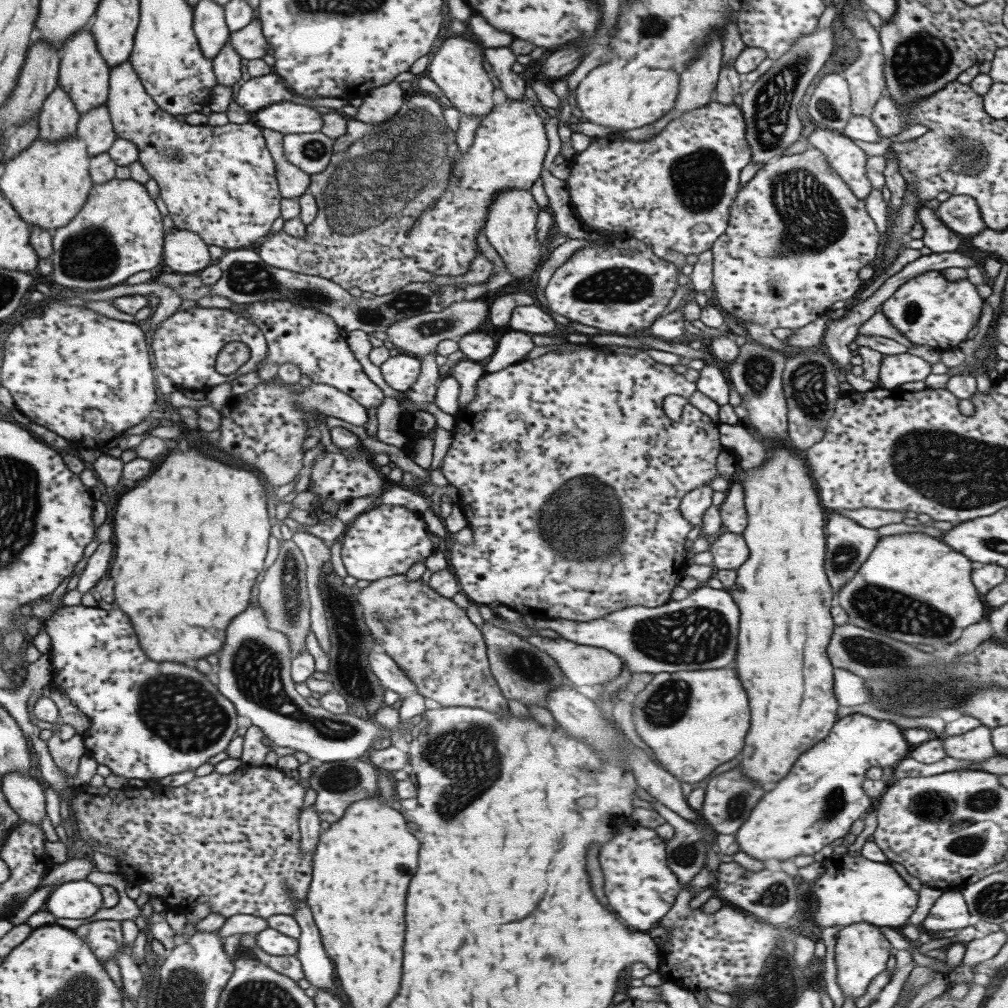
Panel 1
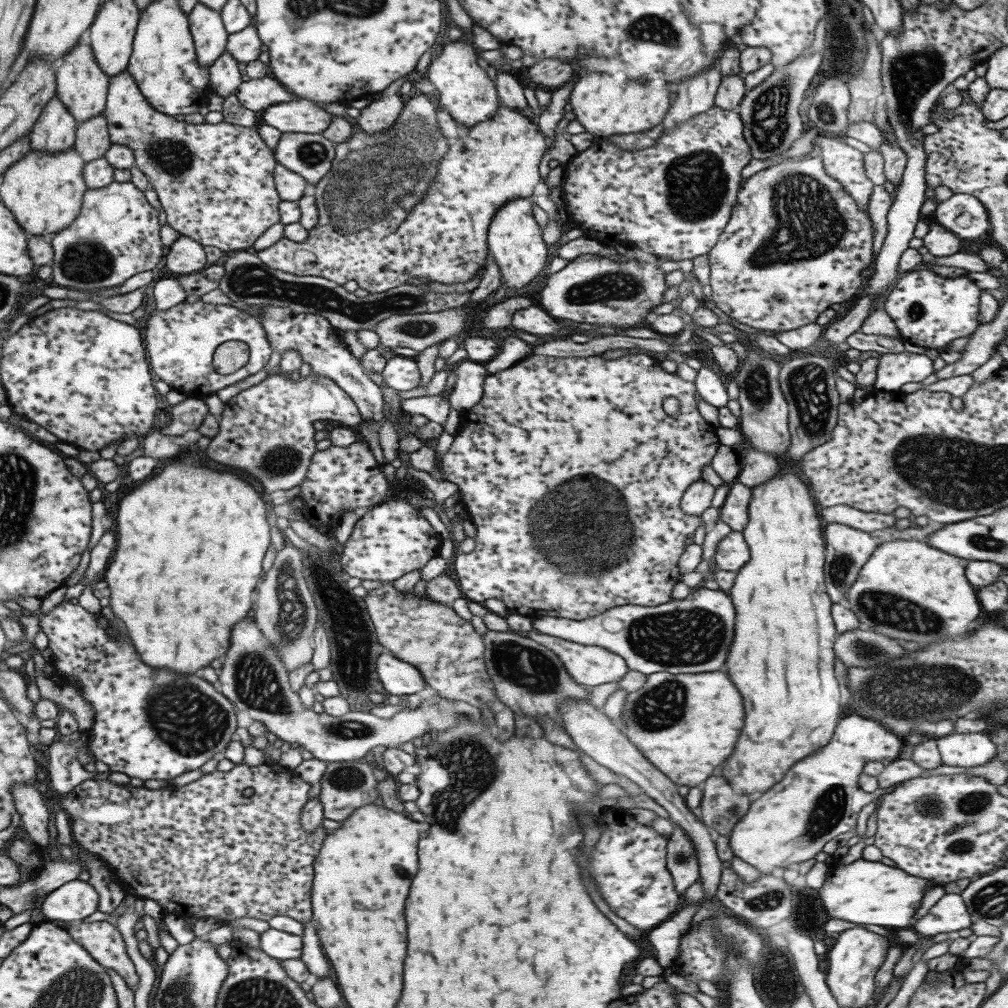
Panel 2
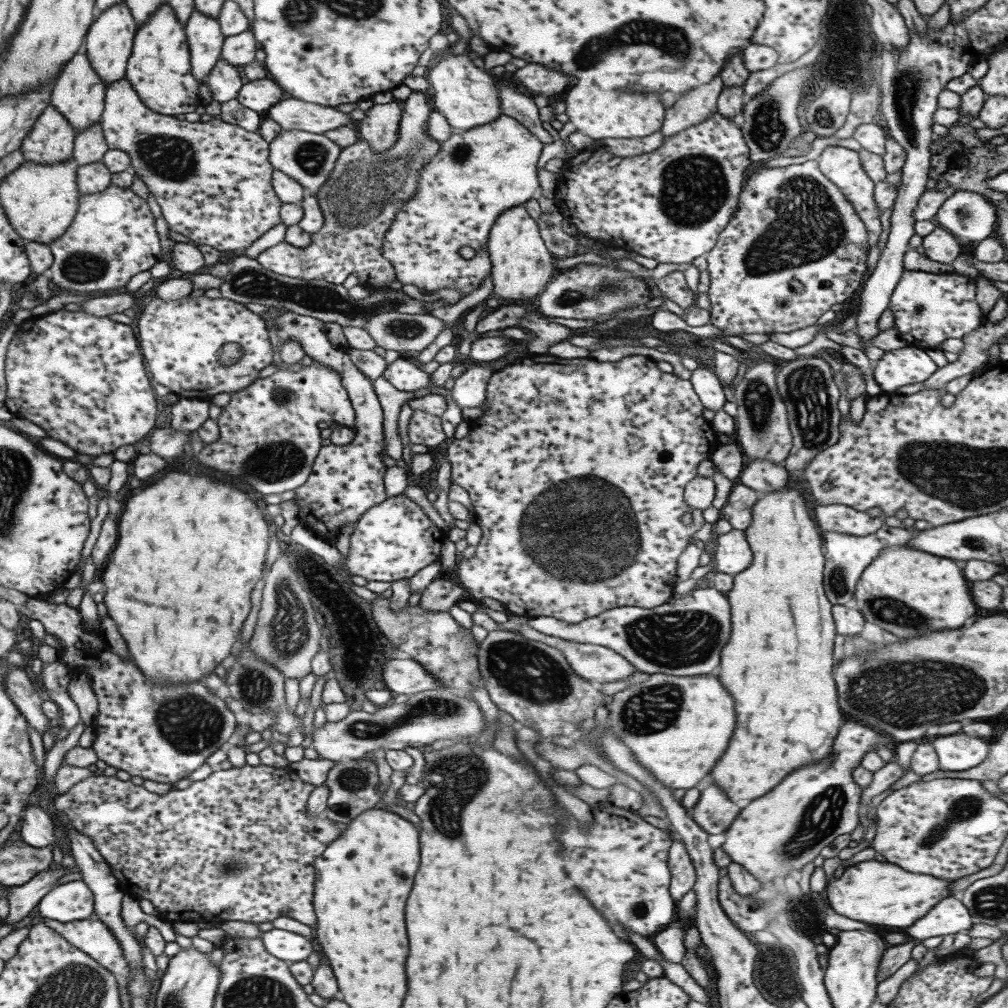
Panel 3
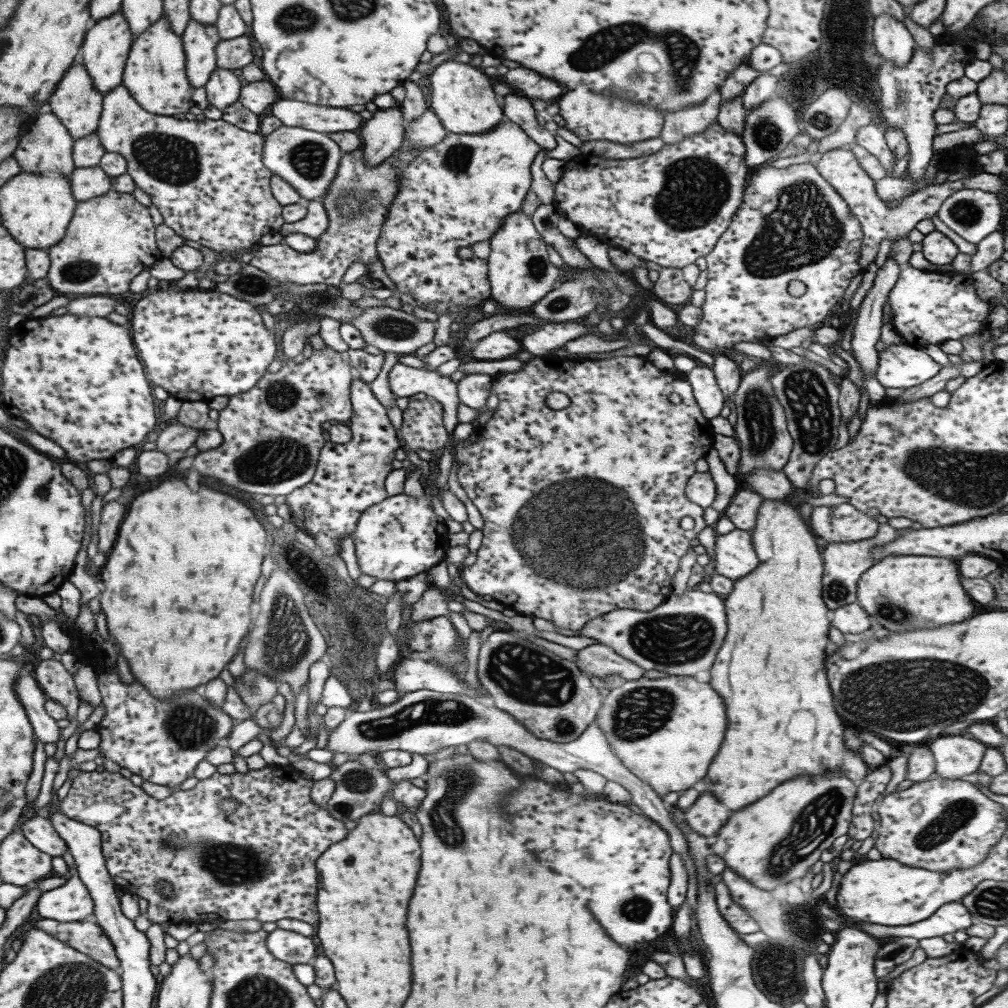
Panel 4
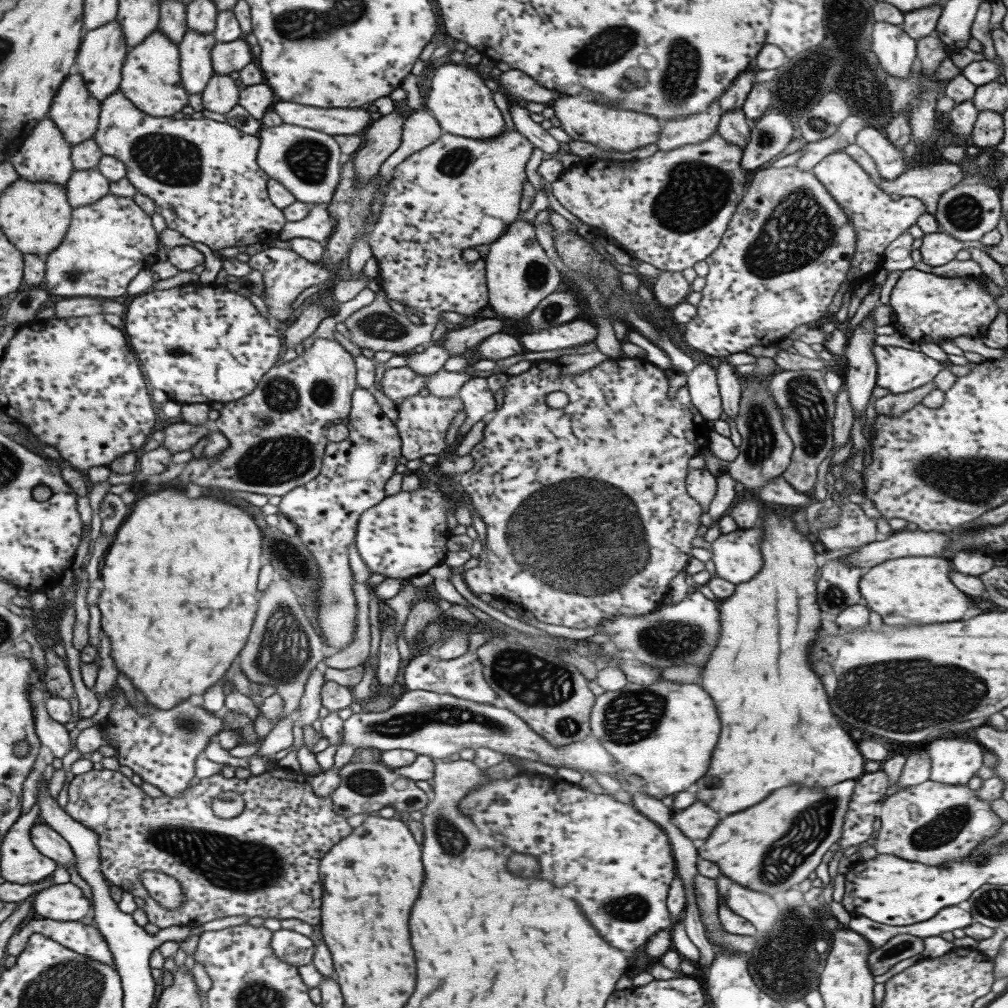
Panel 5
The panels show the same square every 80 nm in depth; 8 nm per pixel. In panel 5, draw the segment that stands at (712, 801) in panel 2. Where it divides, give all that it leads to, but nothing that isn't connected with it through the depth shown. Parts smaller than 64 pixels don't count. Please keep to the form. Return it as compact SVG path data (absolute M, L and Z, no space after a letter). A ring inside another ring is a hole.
M700 800L692 802L681 811L673 812L671 816L671 824L674 824L687 840L693 842L707 839L718 822L719 816L715 814L715 810Z

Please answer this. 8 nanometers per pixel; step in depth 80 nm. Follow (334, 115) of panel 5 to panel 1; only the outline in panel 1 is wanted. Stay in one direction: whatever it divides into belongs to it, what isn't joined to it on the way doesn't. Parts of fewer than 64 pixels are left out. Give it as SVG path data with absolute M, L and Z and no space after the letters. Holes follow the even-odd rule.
M281 101L267 105L253 113L254 123L263 129L279 132L281 135L319 132L322 117L309 106Z

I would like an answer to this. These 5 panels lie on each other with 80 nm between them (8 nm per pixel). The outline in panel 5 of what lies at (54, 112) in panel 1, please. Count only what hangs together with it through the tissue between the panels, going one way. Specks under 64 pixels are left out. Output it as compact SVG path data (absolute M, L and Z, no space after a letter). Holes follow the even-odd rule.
M51 117L43 119L38 125L35 132L9 158L20 176L31 182L54 182L66 186L75 171L71 143L68 143Z

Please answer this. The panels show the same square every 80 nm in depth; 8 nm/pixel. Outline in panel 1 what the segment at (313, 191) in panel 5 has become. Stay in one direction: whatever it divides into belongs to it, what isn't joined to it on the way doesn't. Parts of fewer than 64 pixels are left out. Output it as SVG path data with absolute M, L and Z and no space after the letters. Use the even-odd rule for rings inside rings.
M320 131L282 136L284 158L300 168L305 174L321 172L329 162L332 153L332 141Z

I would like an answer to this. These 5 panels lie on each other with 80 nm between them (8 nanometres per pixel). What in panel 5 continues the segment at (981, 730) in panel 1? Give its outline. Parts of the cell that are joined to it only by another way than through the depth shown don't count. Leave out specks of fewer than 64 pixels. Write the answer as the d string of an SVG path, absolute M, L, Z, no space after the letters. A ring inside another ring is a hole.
M957 738L933 739L924 749L930 758L929 778L952 785L966 784L979 770L985 750L977 742Z

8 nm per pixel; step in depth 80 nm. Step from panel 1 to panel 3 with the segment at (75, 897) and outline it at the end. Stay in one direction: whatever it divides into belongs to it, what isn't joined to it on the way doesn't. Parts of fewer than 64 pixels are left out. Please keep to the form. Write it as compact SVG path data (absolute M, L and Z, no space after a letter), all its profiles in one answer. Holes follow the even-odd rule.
M82 880L67 882L43 897L38 912L45 919L62 923L83 921L94 912L94 895Z

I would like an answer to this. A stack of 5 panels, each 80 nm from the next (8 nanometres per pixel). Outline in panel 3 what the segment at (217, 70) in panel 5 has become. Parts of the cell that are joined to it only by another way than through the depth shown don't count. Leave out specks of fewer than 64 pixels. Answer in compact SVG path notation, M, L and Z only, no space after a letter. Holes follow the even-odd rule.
M250 29L233 36L224 37L220 58L234 67L249 64L255 60L255 42Z

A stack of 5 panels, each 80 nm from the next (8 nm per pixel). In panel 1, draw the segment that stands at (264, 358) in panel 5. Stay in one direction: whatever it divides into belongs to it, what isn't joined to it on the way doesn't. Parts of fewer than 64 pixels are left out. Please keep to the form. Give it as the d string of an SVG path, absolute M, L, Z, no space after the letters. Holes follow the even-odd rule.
M190 307L185 311L177 309L151 337L151 352L155 360L155 372L171 380L176 388L189 388L206 392L212 386L231 382L238 376L257 370L267 356L267 343L259 328L250 320L223 308ZM229 342L241 342L249 349L249 359L235 373L227 376L215 372L215 357L221 347Z

